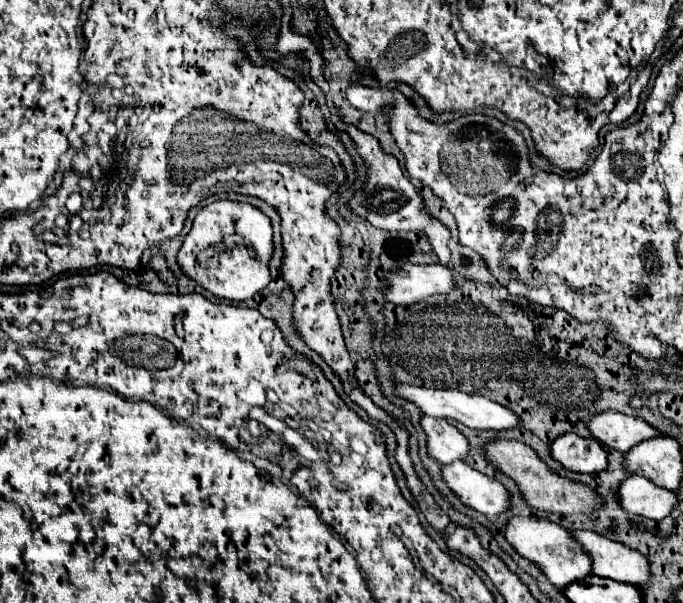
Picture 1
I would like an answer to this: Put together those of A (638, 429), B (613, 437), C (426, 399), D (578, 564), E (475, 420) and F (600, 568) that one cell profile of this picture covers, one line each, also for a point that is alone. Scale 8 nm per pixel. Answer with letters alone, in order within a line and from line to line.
A B
C E
D
F

